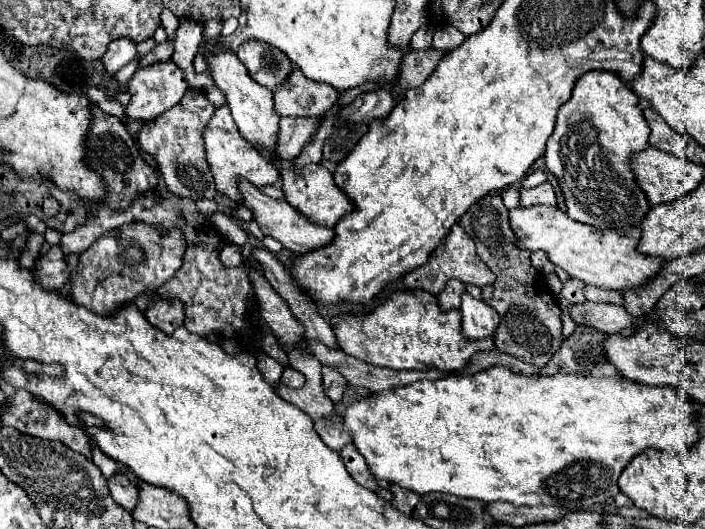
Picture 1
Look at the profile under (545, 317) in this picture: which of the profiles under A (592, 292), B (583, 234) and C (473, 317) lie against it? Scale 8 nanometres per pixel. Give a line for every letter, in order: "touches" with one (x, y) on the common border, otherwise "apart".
A: apart
B: touches (516, 234)
C: touches (494, 310)

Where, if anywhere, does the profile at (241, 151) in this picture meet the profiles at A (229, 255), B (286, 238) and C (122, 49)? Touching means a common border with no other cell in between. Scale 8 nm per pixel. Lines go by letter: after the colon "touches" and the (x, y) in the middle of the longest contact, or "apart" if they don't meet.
A: apart
B: touches (251, 182)
C: apart

